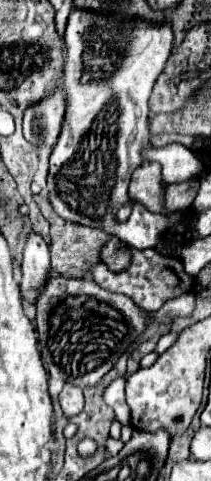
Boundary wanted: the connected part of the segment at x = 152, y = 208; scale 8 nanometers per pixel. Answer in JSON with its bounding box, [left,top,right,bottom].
[117,160,171,220]

